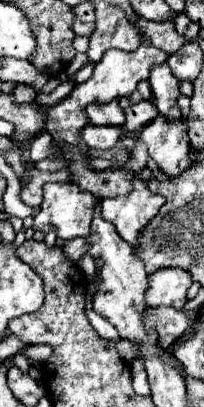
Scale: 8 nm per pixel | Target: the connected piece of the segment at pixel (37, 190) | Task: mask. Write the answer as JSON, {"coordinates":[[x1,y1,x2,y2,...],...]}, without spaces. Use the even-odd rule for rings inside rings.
{"coordinates":[[29,166,21,178,21,200,27,206,39,206,41,204,41,188,45,182,67,182,67,170,59,172,41,172,33,166]]}

